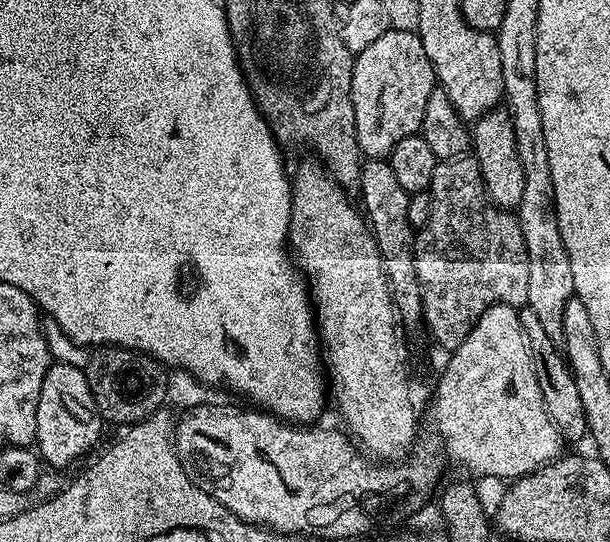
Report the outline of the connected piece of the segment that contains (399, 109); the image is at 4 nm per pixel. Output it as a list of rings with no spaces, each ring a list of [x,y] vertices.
[[[398,26],[391,27],[390,31],[380,34],[372,46],[363,52],[357,53],[352,70],[352,106],[356,114],[356,138],[366,158],[386,158],[403,138],[416,136],[421,133],[424,122],[424,106],[428,106],[428,98],[436,90],[434,67],[424,54],[424,42],[420,42],[417,31],[405,32]]]

